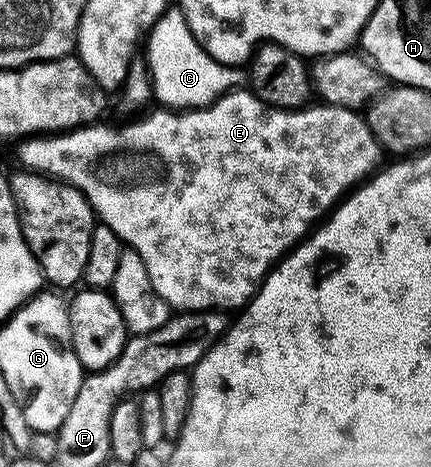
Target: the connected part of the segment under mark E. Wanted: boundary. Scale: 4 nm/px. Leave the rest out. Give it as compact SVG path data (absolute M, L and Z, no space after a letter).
M240 87L235 91L229 91L205 109L160 111L164 113L147 114L143 120L144 133L148 141L146 143L134 141L132 148L134 177L148 179L143 183L142 189L119 189L118 186L107 185L106 182L99 181L96 177L84 177L78 181L78 188L88 198L95 216L103 224L110 226L125 246L135 249L142 263L146 263L146 271L150 275L150 283L154 291L176 311L203 311L205 309L229 311L228 309L239 310L247 305L256 296L256 290L259 289L261 281L272 272L277 262L309 236L313 226L321 219L327 218L341 198L349 191L355 190L381 164L379 161L382 146L370 131L367 120L357 110L344 109L341 105L327 103L317 103L316 106L313 104L311 107L299 109L269 108L255 92L247 93L246 90L247 88Z

